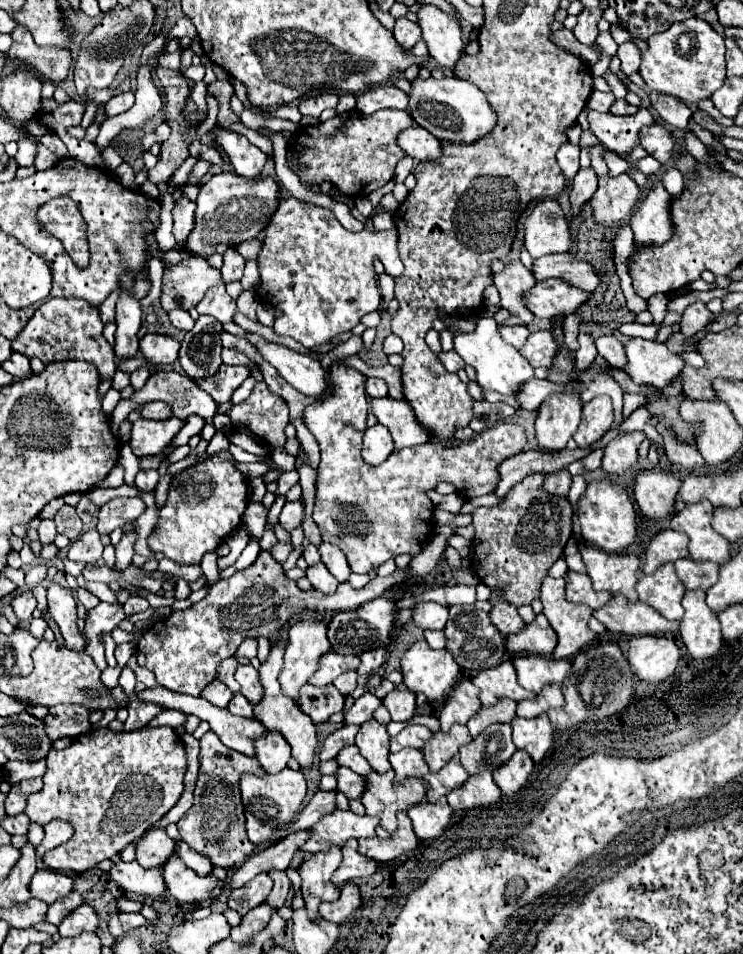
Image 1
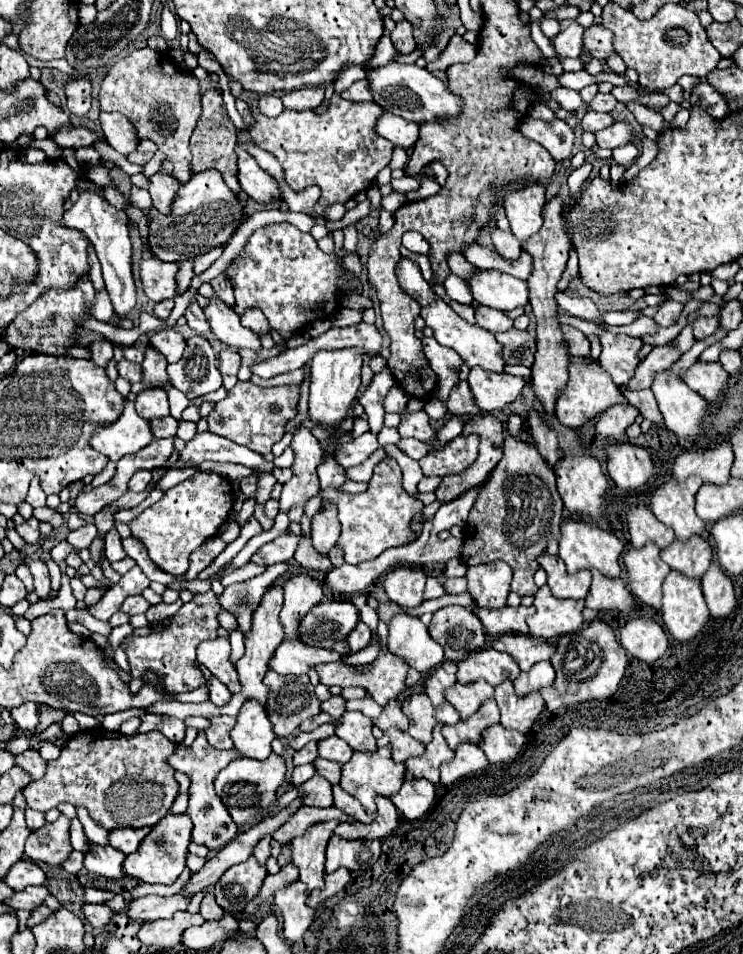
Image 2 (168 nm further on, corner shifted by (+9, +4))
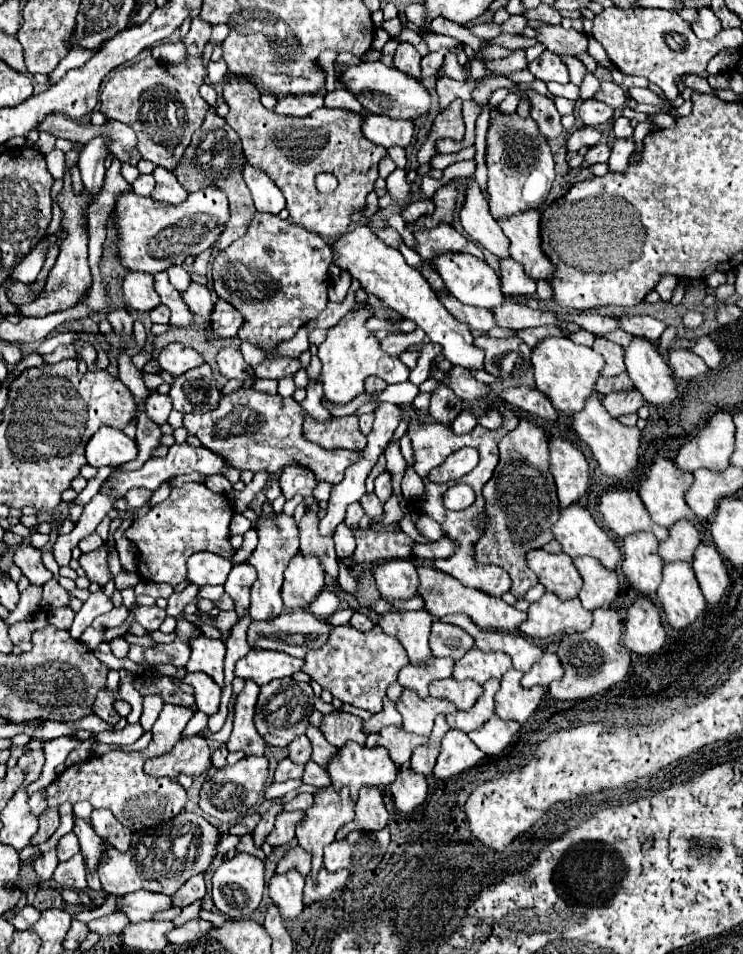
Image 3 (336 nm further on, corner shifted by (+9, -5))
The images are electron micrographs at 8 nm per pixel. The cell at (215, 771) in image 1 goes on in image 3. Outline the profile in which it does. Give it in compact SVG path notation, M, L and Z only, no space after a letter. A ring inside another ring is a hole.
M198 735L180 739L170 753L148 759L144 765L144 771L148 775L156 777L178 777L180 773L188 777L202 777L206 775L208 767L212 765L210 761L210 749L206 741Z

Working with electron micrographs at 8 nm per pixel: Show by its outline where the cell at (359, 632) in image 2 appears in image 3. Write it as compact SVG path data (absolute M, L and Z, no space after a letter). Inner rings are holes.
M358 611L352 615L350 625L352 625L352 627L356 627L358 631L370 631L370 629L374 627L374 623L372 623L366 615L362 615L362 613L358 613Z

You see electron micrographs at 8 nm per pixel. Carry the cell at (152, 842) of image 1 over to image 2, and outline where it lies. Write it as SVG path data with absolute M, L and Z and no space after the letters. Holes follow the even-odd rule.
M114 828L108 830L108 842L112 848L124 852L124 854L132 854L132 850L136 850L136 846L140 846L144 834L148 834L150 828Z

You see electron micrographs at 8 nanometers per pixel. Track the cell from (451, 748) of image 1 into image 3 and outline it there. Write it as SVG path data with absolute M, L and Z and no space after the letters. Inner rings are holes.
M404 689L402 697L396 701L396 707L404 717L404 729L424 737L430 735L436 715L454 715L458 711L454 703L448 703L446 699L434 699L434 697L420 699L410 689Z

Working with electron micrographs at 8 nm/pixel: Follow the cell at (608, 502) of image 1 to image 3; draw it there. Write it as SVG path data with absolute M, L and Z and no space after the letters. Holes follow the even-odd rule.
M560 437L550 439L550 473L556 481L562 509L578 503L590 489L588 463L582 451Z

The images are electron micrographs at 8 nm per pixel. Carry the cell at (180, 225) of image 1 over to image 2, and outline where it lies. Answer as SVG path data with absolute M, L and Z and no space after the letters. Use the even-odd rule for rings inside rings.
M158 172L150 178L150 186L148 186L148 192L152 196L152 204L160 210L160 212L166 212L170 210L170 204L172 204L172 198L176 194L176 190L180 188L180 182L172 176L172 174L164 174L164 172Z

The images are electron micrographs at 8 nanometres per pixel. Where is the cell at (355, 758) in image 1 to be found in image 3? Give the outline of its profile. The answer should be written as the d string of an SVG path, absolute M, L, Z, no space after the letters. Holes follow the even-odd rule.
M308 727L308 731L306 731L306 735L308 735L308 739L312 741L312 761L316 761L318 765L322 765L322 767L326 767L328 763L330 763L330 759L334 759L336 757L336 747L332 747L326 739L324 739L324 735L316 729L316 727Z

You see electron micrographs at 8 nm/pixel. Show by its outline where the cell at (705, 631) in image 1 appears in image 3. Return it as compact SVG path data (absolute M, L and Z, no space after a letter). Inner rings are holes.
M666 563L664 579L656 591L666 621L676 631L692 625L706 609L704 595L688 563Z

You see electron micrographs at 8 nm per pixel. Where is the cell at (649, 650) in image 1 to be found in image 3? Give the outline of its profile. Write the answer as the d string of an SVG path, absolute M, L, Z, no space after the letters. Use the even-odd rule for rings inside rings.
M636 597L628 609L624 631L624 647L638 655L660 653L666 641L666 631L660 623L660 613L648 597Z

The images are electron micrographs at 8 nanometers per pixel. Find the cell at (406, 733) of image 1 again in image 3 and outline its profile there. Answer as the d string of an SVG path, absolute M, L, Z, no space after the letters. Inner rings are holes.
M384 697L384 709L376 715L372 715L372 719L364 721L364 733L380 733L384 727L388 725L402 725L402 715L396 709L396 703L390 701L388 697Z

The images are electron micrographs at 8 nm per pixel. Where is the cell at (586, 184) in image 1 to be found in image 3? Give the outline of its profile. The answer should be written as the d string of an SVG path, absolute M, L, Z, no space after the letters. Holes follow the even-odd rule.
M526 211L500 221L504 235L510 239L510 255L524 267L534 281L552 281L556 265L546 257L540 237L540 211Z

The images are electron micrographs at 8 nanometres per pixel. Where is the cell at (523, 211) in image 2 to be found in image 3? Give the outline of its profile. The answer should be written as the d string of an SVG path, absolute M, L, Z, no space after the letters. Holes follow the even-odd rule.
M502 115L490 125L486 143L488 193L494 219L500 221L520 211L544 207L554 181L554 159L536 123L532 119L520 119L518 115Z

